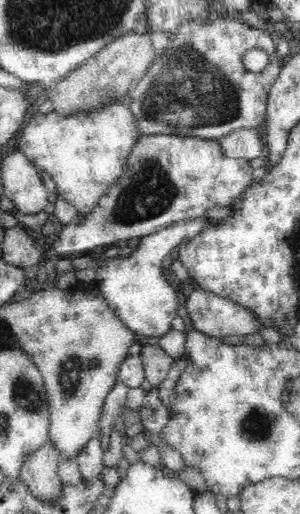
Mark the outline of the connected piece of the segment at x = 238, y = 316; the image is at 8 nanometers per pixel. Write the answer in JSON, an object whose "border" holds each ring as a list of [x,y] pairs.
{"border":[[[196,286],[187,294],[185,306],[195,329],[219,339],[242,339],[265,327],[245,307],[203,287]]]}

